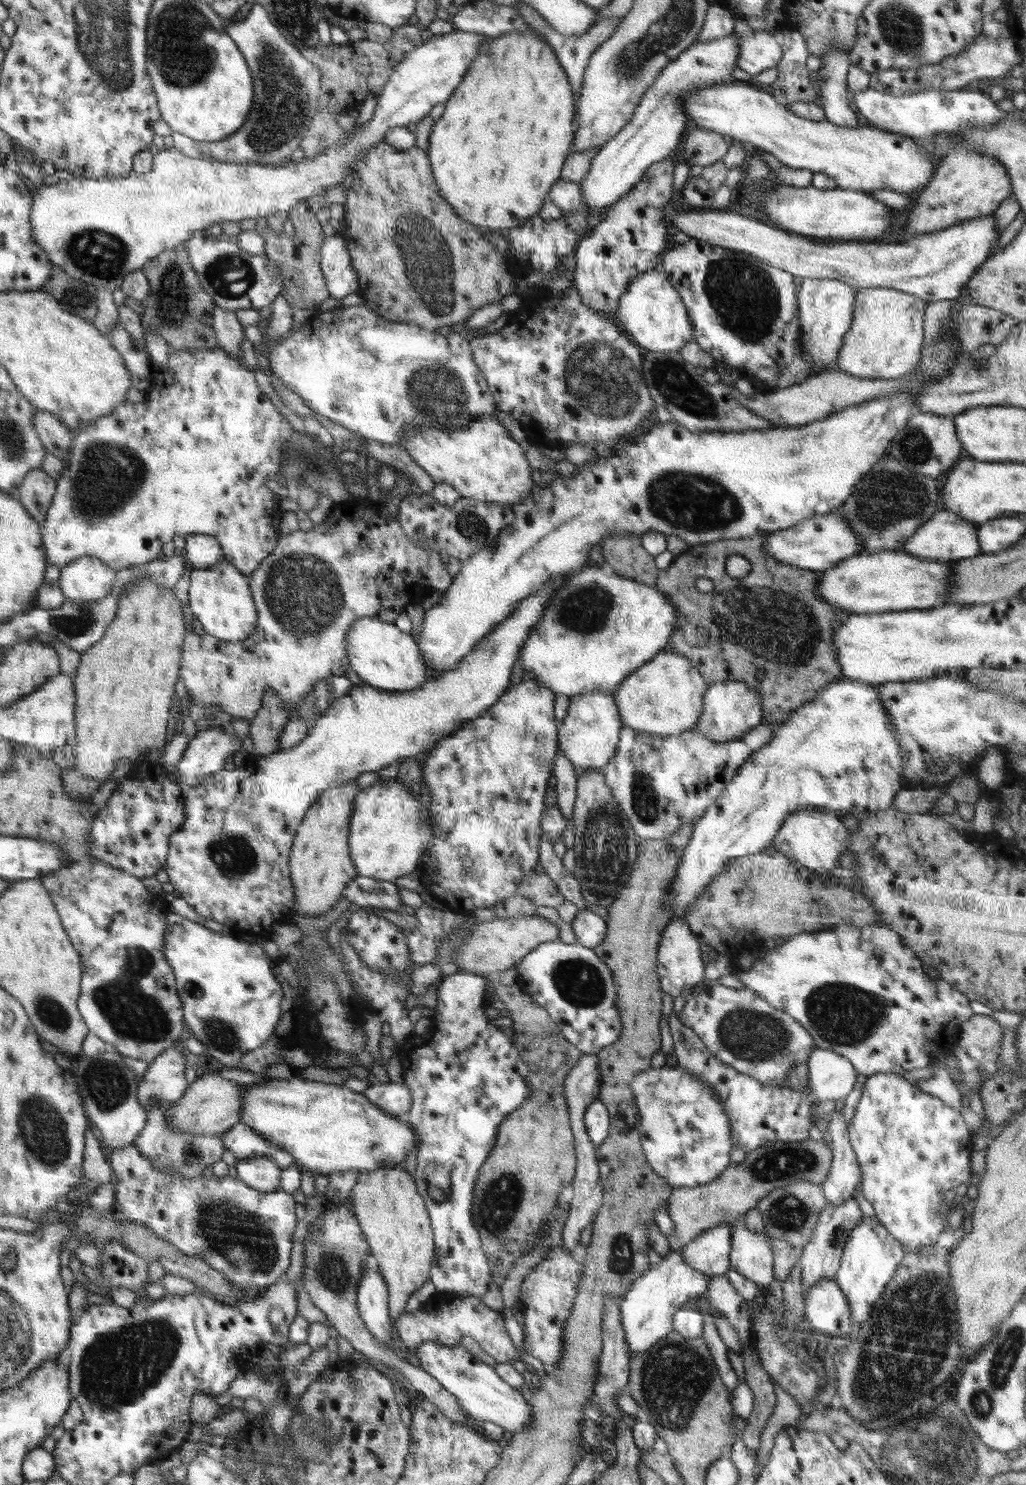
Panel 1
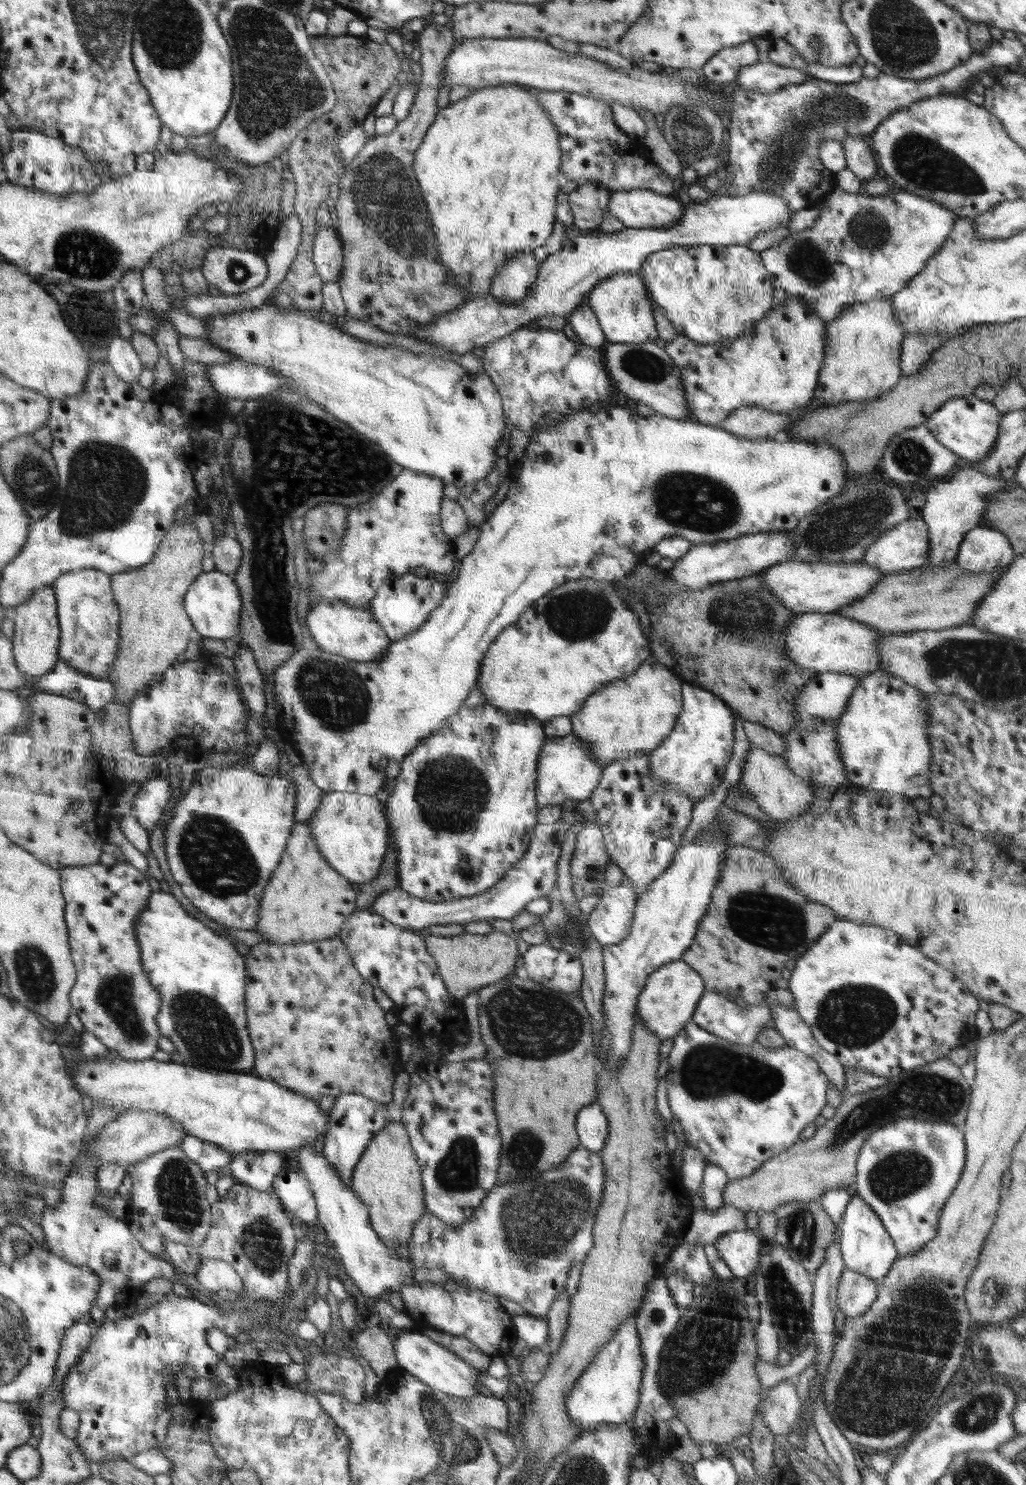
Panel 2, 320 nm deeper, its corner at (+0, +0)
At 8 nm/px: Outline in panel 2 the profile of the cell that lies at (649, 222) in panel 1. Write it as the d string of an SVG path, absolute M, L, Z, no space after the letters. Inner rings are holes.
M587 295L586 300L570 316L570 323L573 331L584 344L600 347L607 344L600 321L593 309L588 306Z

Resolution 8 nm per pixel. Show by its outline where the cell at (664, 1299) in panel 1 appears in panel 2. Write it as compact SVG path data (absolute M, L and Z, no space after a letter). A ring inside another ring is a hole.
M629 1316L623 1322L617 1334L601 1348L597 1359L589 1364L588 1370L580 1376L565 1400L569 1418L584 1432L594 1431L603 1426L627 1423L636 1414L641 1398L644 1355L642 1355L635 1318L636 1316Z

